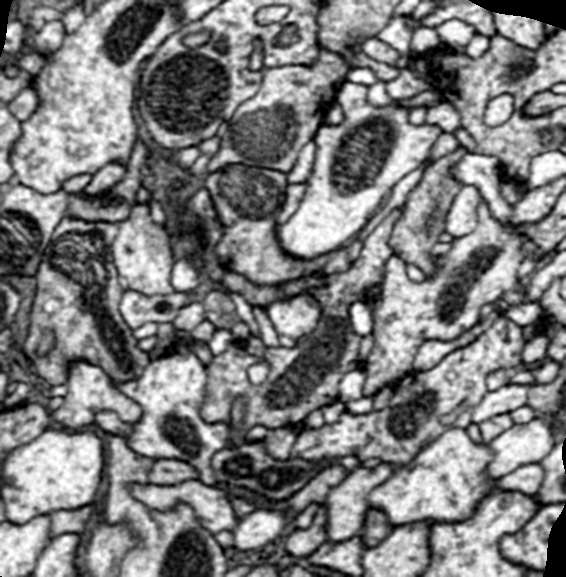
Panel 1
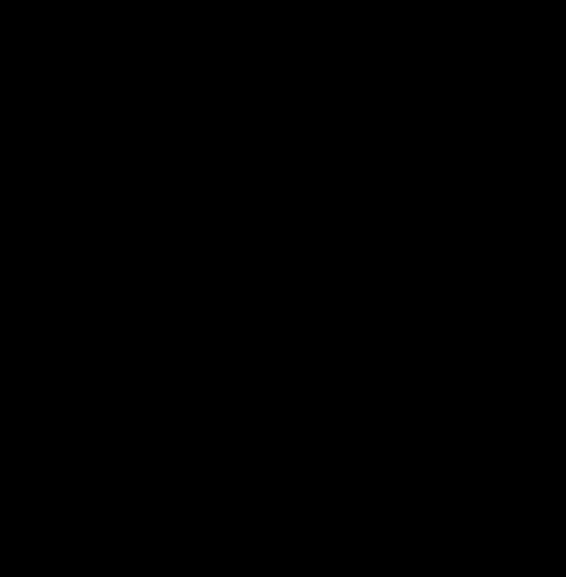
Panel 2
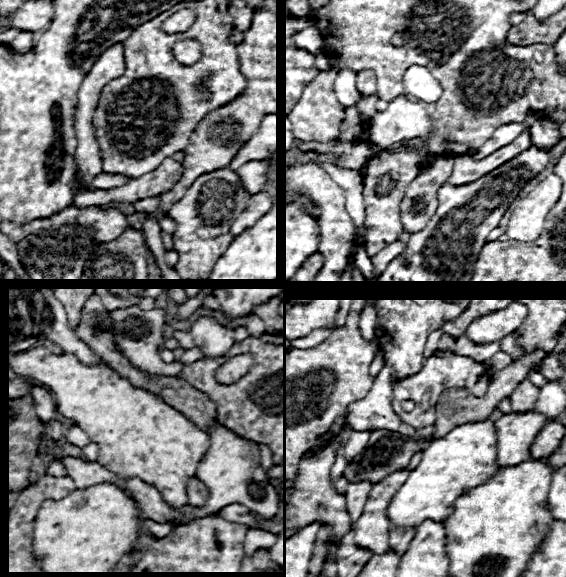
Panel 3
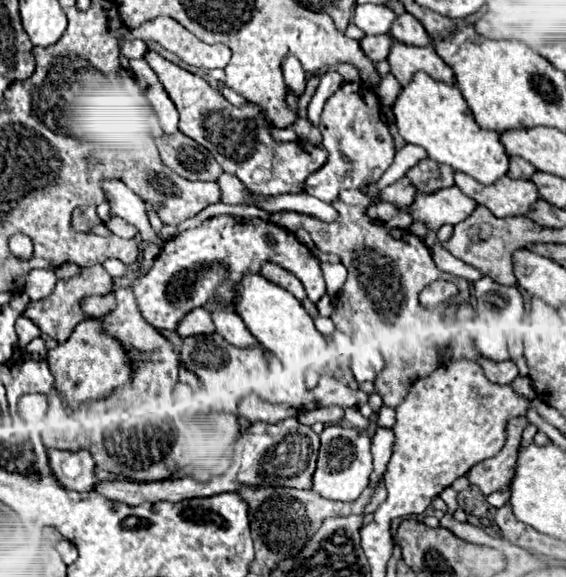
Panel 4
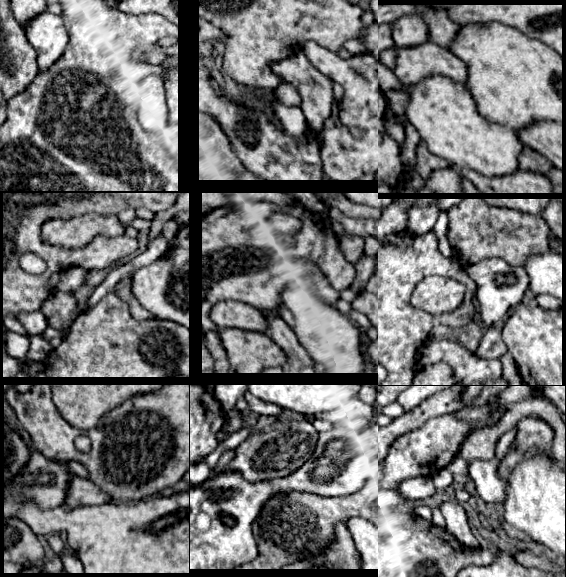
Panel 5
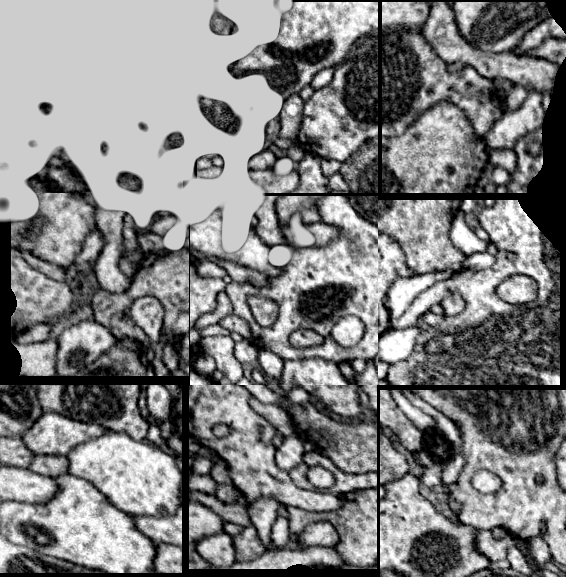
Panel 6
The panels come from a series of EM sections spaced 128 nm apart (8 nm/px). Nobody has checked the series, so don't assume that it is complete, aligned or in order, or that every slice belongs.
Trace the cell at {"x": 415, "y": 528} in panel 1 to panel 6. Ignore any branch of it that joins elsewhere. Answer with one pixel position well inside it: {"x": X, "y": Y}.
{"x": 4, "y": 481}

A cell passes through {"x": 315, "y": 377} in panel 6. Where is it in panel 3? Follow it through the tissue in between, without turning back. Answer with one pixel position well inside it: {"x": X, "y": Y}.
{"x": 445, "y": 250}

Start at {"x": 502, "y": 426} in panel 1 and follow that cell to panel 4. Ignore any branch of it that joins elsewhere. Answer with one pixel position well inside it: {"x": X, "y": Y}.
{"x": 378, "y": 48}

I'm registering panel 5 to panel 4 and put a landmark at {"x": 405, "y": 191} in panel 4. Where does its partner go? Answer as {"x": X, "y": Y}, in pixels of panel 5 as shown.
{"x": 408, "y": 186}

